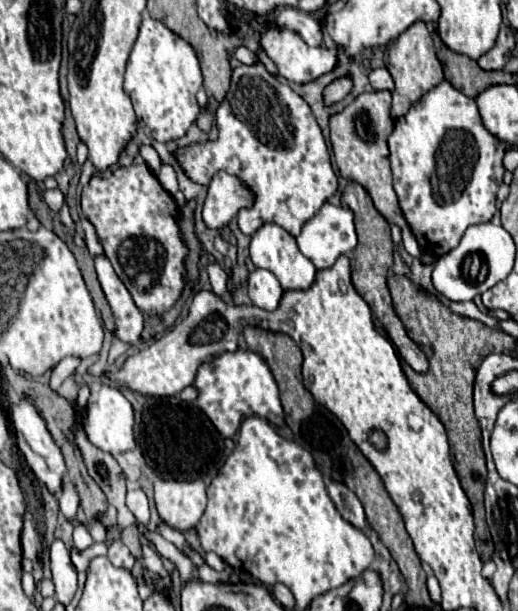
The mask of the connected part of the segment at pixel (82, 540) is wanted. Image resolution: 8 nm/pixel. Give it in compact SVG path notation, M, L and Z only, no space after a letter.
M77 522L75 524L79 525L74 525L73 530L74 546L79 550L84 550L93 544L93 538L88 533L86 527L81 525L82 523Z

